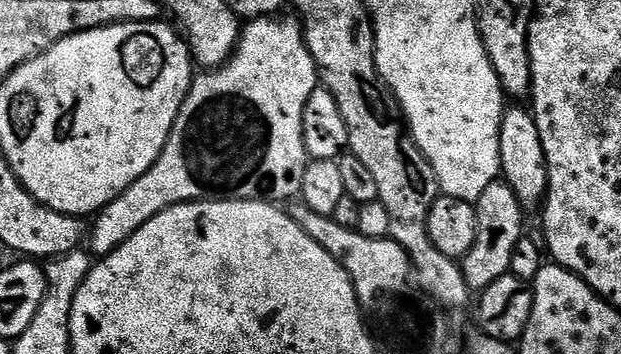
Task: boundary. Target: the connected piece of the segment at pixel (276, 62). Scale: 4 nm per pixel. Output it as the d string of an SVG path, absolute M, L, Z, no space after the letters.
M260 18L250 21L242 29L239 42L235 46L235 53L232 54L231 59L222 68L204 71L199 74L203 76L196 75L192 79L189 94L177 114L173 130L165 142L165 150L161 150L157 162L141 178L137 178L137 182L133 182L133 186L129 186L129 190L122 192L112 204L105 206L94 217L93 223L95 225L92 228L90 225L89 228L89 244L91 240L89 252L92 257L108 256L110 252L117 250L117 246L121 246L121 242L125 242L133 234L137 234L137 230L141 230L141 226L145 226L145 222L149 222L149 218L161 214L166 208L172 208L175 204L190 204L201 200L266 200L268 202L287 200L286 202L291 202L300 195L301 182L305 178L305 170L309 163L305 142L303 141L303 111L305 110L305 102L309 102L309 94L313 94L313 90L320 87L321 81L319 70L315 67L315 60L307 48L307 38L302 23L295 18L292 18L292 20L279 19L283 18Z

